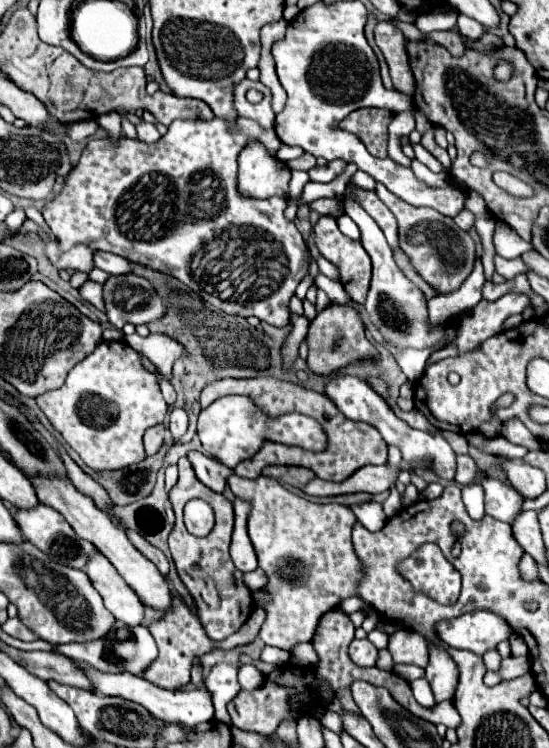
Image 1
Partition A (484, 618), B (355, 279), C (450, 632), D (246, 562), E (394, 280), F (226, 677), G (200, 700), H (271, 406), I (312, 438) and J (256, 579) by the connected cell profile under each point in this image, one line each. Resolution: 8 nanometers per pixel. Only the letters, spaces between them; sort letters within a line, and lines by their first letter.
A C
B
D
E
F
G
H
I
J

